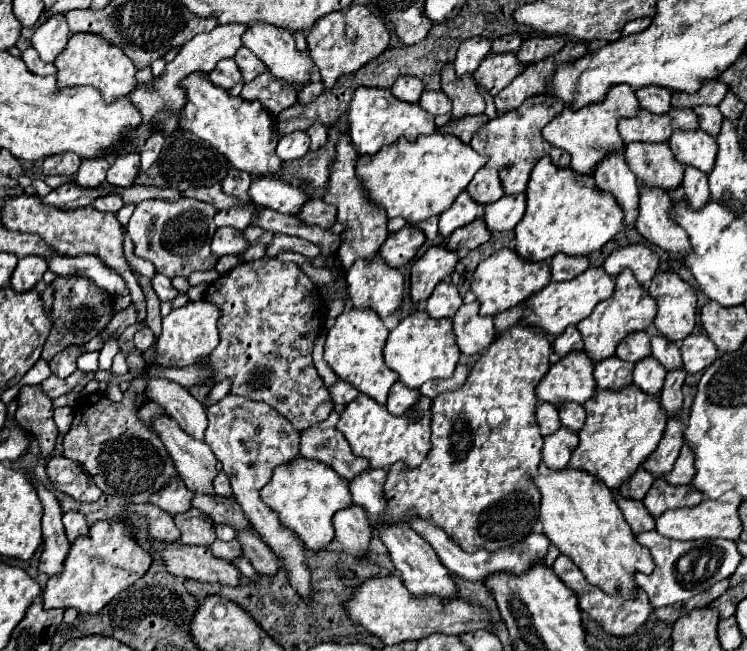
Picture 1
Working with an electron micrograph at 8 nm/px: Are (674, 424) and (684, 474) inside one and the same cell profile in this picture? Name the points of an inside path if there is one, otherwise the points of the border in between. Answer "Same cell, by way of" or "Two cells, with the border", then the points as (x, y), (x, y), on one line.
Two cells, with the border (664, 478), (666, 474), (669, 474), (674, 469), (674, 464), (676, 463), (676, 460), (680, 455), (682, 446), (685, 443)

